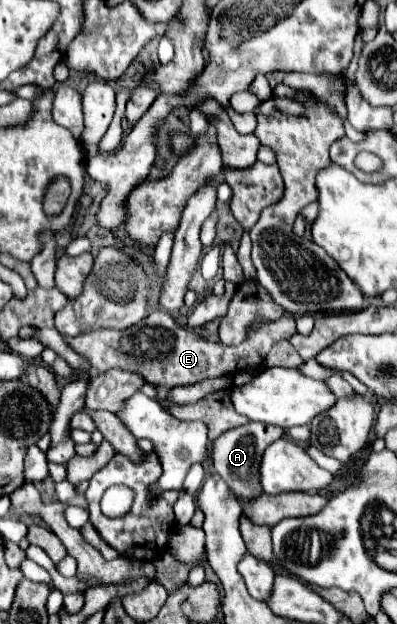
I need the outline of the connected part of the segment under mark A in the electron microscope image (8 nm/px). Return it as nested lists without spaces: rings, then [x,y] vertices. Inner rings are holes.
[[[248,422],[240,428],[232,428],[232,430],[224,432],[220,438],[214,440],[214,448],[212,448],[214,468],[236,496],[240,496],[242,500],[250,500],[250,498],[254,498],[262,492],[260,476],[258,476],[262,452],[268,444],[276,442],[282,436],[284,436],[282,428],[268,426],[268,424],[262,424],[262,422]]]

